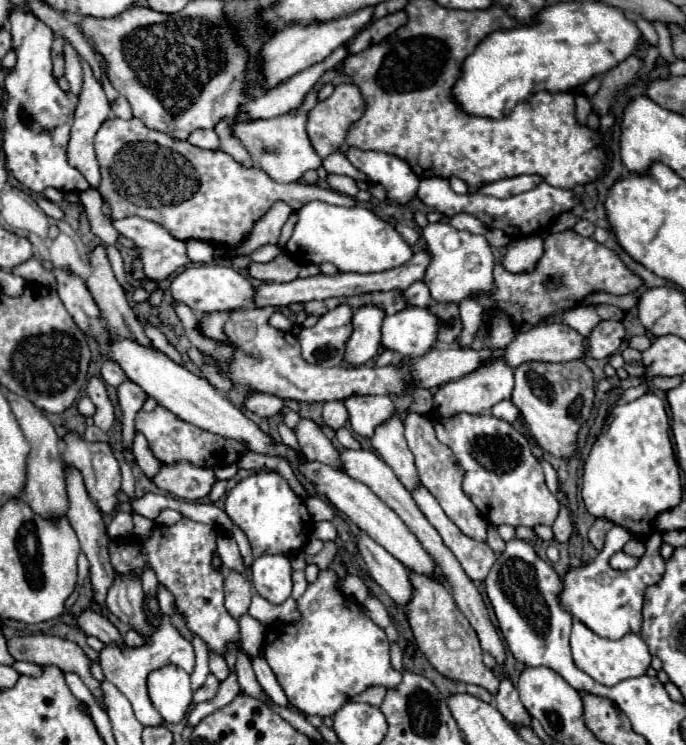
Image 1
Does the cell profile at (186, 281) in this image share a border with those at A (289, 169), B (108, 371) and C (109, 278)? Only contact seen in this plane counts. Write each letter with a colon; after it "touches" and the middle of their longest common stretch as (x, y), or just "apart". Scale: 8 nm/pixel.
A: apart
B: apart
C: apart

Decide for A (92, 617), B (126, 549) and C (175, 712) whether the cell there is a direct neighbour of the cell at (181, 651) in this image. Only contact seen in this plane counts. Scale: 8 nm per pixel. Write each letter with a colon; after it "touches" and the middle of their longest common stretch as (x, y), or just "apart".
A: touches (115, 642)
B: touches (170, 593)
C: touches (147, 687)

